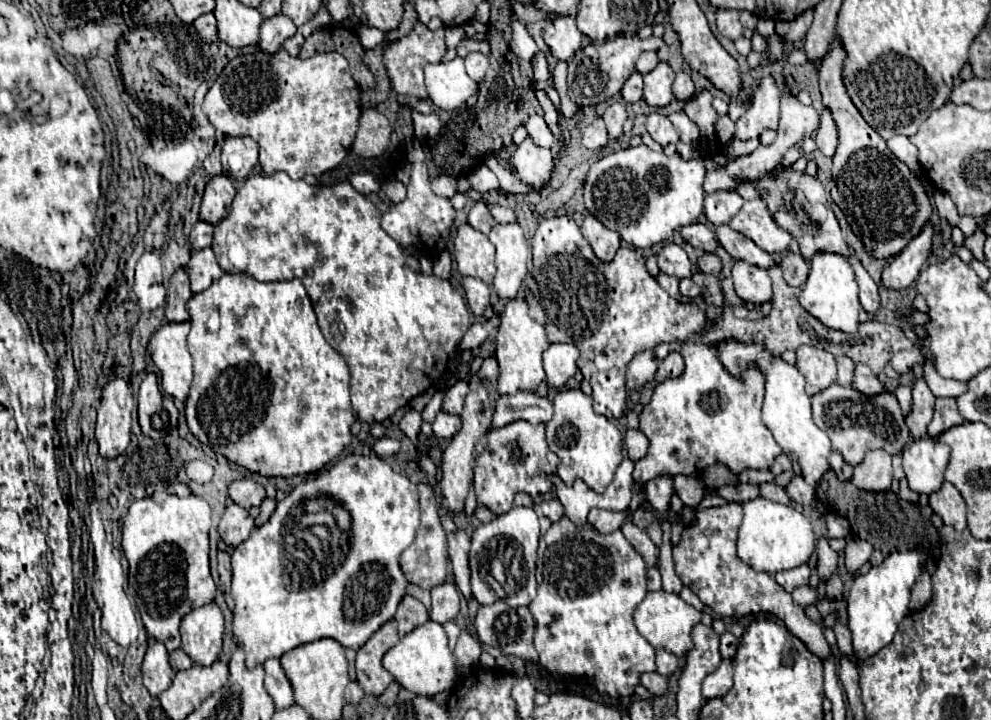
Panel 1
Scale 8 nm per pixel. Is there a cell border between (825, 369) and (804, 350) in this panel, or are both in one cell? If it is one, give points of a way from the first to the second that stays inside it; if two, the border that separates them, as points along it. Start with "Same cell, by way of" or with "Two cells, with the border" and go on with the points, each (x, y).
Same cell, by way of (814, 358)

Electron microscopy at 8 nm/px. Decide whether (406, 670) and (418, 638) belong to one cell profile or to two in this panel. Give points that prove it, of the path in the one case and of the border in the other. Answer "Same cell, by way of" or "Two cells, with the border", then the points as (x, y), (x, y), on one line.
Same cell, by way of (422, 660)

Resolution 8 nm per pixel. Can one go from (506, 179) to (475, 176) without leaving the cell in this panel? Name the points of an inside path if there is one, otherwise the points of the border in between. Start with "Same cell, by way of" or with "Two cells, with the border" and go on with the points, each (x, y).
Two cells, with the border (483, 163), (497, 176), (500, 183), (499, 190)

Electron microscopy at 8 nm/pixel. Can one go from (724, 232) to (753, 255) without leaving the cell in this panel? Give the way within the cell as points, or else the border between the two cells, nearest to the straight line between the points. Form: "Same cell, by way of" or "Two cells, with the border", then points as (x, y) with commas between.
Same cell, by way of (739, 244)

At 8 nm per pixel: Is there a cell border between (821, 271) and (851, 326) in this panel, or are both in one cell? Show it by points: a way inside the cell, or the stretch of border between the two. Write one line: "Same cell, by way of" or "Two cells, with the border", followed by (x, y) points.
Same cell, by way of (834, 298)

